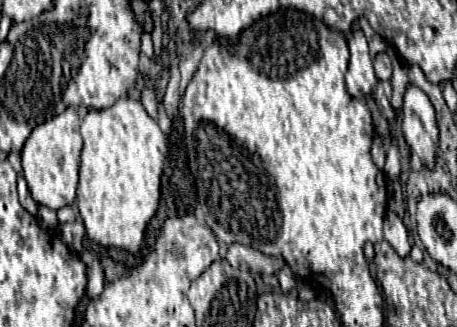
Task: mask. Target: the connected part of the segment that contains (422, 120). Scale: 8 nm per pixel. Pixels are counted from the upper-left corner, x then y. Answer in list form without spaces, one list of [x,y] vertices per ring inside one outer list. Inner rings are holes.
[[[409,84],[405,90],[401,128],[411,150],[421,156],[423,164],[433,166],[439,140],[435,108],[429,102],[427,94],[415,84]]]

